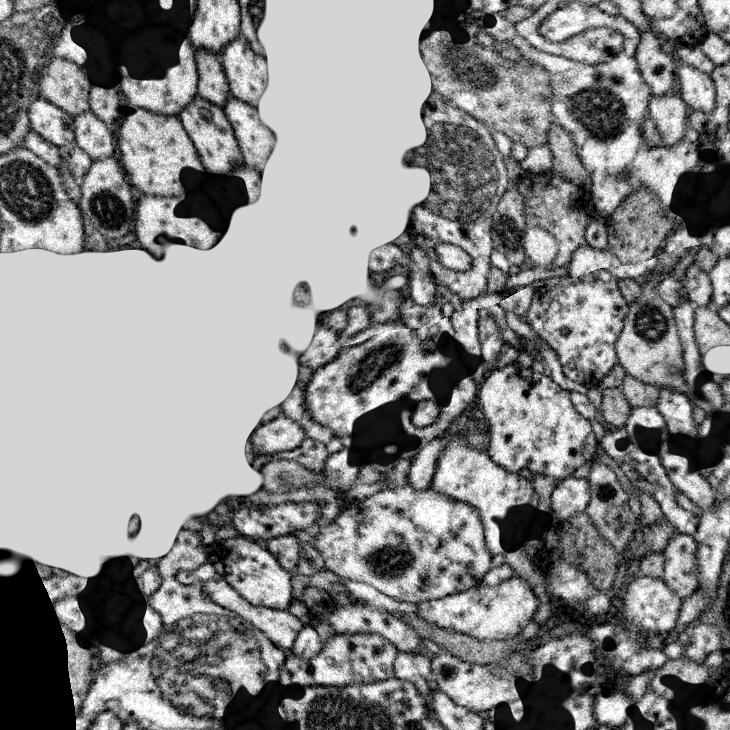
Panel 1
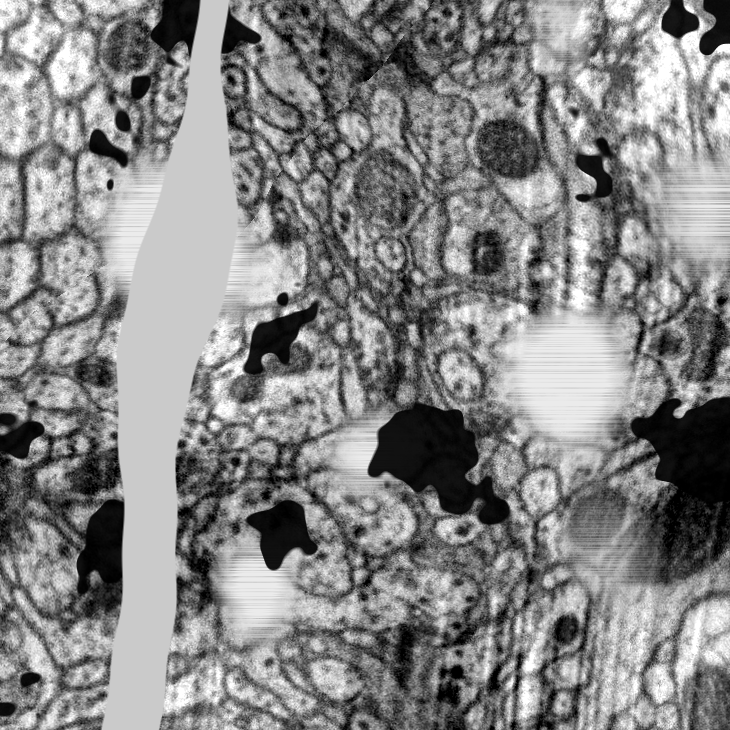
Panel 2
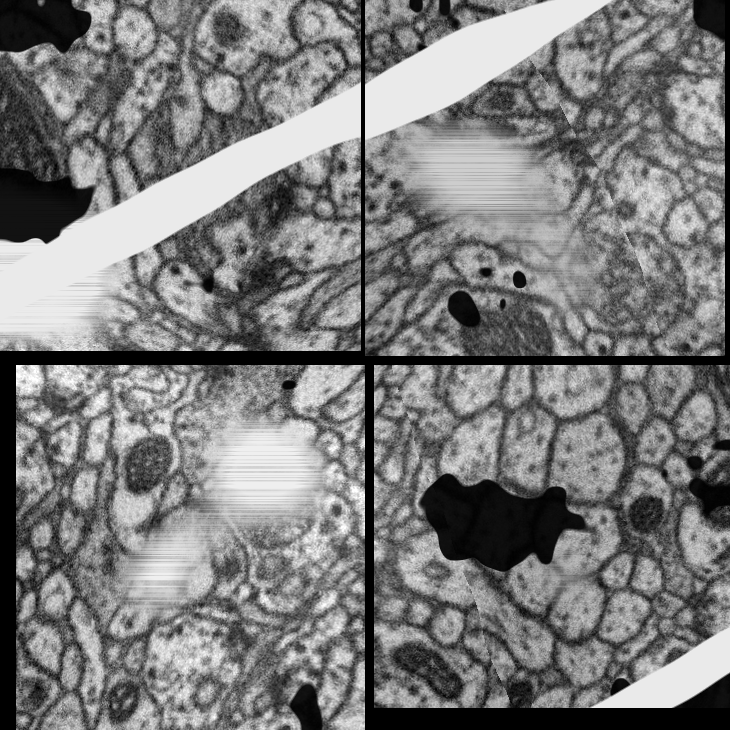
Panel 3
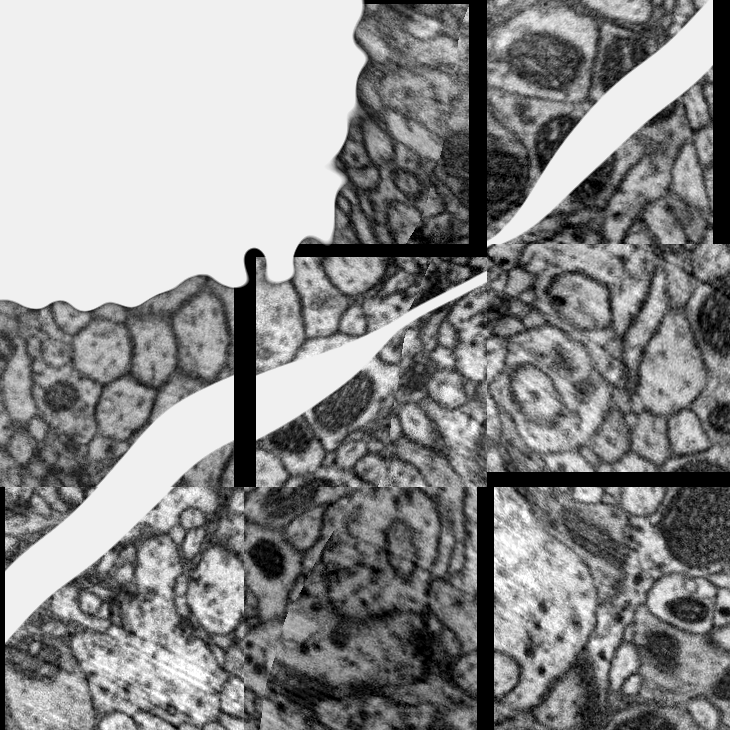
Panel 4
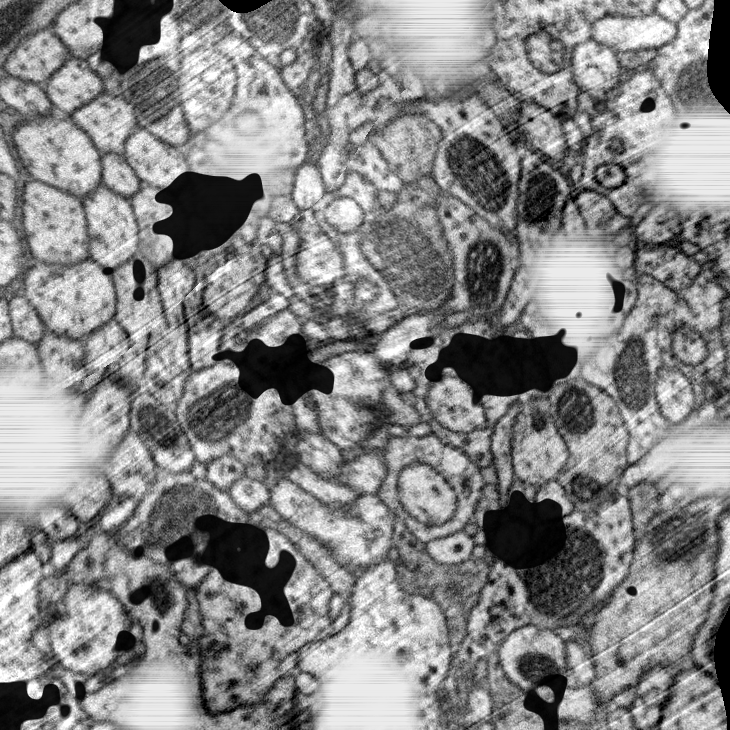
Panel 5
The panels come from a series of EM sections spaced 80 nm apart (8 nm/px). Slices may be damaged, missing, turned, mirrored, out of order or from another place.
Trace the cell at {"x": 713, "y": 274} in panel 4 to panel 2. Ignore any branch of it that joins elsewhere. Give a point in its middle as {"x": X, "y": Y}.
{"x": 626, "y": 329}

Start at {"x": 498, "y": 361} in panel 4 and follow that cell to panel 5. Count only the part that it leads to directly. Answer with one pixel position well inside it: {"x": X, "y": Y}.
{"x": 363, "y": 476}

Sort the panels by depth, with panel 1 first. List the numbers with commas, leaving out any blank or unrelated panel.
1, 3, 2, 5, 4

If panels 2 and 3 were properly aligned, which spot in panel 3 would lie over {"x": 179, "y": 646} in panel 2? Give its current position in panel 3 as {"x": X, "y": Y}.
{"x": 501, "y": 240}

